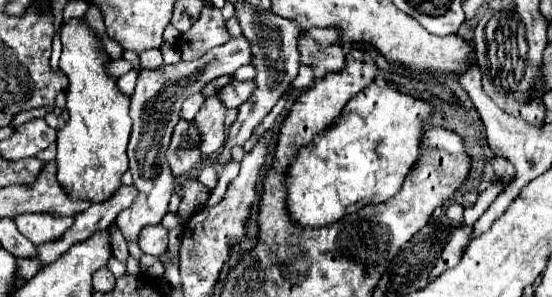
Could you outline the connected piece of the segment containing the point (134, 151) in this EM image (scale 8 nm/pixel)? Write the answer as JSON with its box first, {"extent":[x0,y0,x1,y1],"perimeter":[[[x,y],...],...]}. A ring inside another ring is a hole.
{"extent":[115,37,251,241],"perimeter":[[[237,37],[219,47],[213,47],[213,51],[207,51],[197,61],[189,61],[189,63],[181,61],[177,65],[163,65],[157,71],[141,69],[135,91],[131,95],[129,115],[133,119],[133,133],[127,147],[129,171],[133,175],[133,185],[137,187],[137,197],[125,211],[121,211],[121,215],[115,221],[121,227],[127,241],[137,241],[137,231],[141,231],[141,227],[161,223],[161,219],[167,213],[167,205],[175,189],[175,177],[169,169],[165,151],[169,147],[173,127],[179,121],[181,103],[189,95],[199,93],[209,81],[221,75],[231,75],[235,69],[249,65],[249,59],[251,59],[249,41],[243,37]]]}

